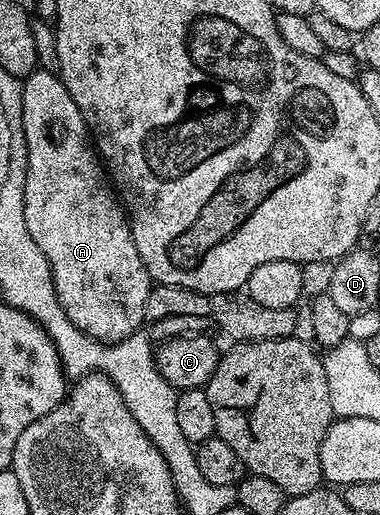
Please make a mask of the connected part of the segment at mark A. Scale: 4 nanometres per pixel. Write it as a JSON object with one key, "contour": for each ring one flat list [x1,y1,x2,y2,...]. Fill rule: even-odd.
{"contour":[[36,70,30,76,21,81,22,89,22,125,24,126,24,138,26,139,26,177,24,178,24,226,28,226,28,234,32,234,32,242,40,246,40,254,48,258,48,266,52,270,52,282,58,295,60,306,64,314,82,332,87,332,92,339,103,342,117,342,135,335,143,327,144,302,148,298,152,281,144,262,140,258,140,250,136,250,136,242,130,233,130,222,112,187,108,173,88,135,88,129,76,102,72,102,72,94,64,86,62,77,57,72]]}

